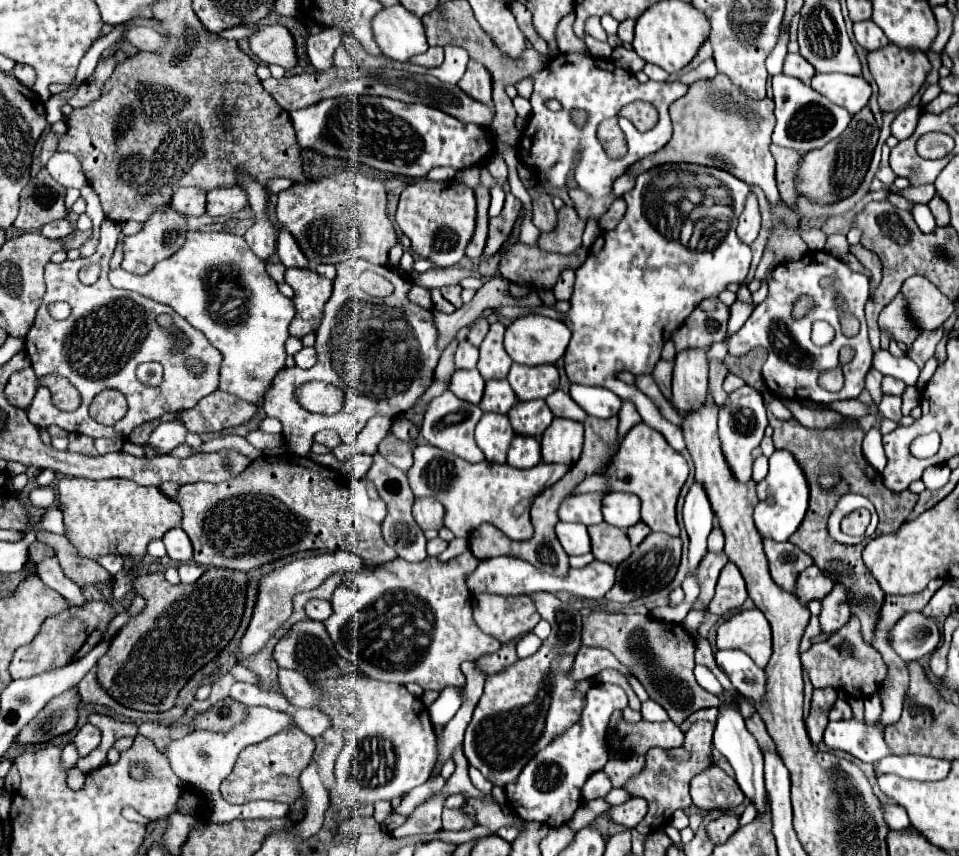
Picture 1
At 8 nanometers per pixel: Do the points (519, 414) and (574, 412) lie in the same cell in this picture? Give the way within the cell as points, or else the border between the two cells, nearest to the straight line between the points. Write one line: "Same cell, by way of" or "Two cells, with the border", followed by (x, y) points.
Two cells, with the border (546, 399), (546, 403), (549, 405), (551, 412), (553, 412), (554, 414), (554, 417)

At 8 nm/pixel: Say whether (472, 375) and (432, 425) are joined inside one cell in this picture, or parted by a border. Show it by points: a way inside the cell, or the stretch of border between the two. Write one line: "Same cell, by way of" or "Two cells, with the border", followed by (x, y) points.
Two cells, with the border (449, 389), (457, 398), (479, 405)

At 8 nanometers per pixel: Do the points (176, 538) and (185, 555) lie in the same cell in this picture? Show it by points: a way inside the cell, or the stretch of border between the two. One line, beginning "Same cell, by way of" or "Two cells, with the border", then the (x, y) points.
Same cell, by way of (185, 553)

